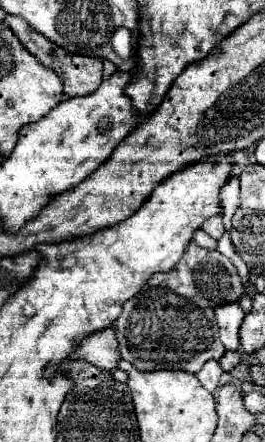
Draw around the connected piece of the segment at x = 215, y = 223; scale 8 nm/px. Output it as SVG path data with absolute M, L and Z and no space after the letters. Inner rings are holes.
M215 215L215 217L211 217L211 219L207 219L205 223L203 223L203 227L201 227L209 237L213 237L213 239L221 239L221 235L223 235L223 221L221 221L221 215Z

